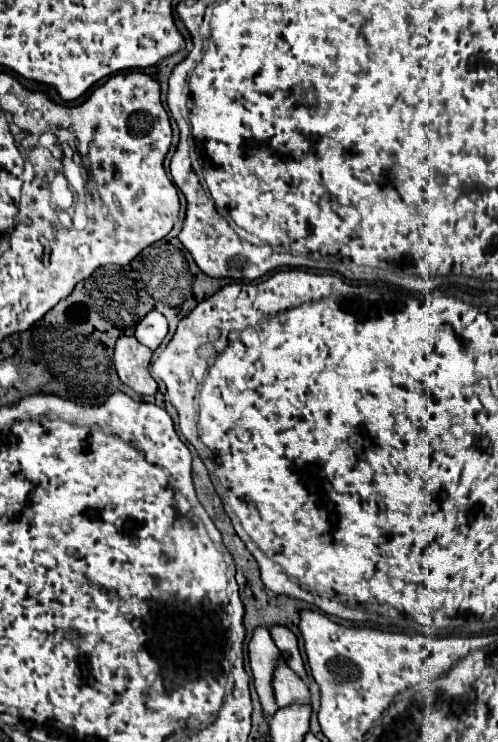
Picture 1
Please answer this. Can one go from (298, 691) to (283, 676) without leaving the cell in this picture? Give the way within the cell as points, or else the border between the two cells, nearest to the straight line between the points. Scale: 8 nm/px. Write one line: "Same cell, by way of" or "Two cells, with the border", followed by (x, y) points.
Same cell, by way of (291, 683)

